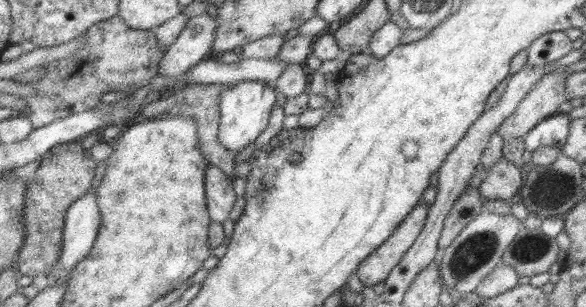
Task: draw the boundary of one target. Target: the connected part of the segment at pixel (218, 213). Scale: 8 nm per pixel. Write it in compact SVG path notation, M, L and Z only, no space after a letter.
M209 164L205 171L205 202L208 205L208 213L212 223L220 223L228 219L228 214L236 200L235 193L232 188L232 182L227 181L226 175L218 167Z

